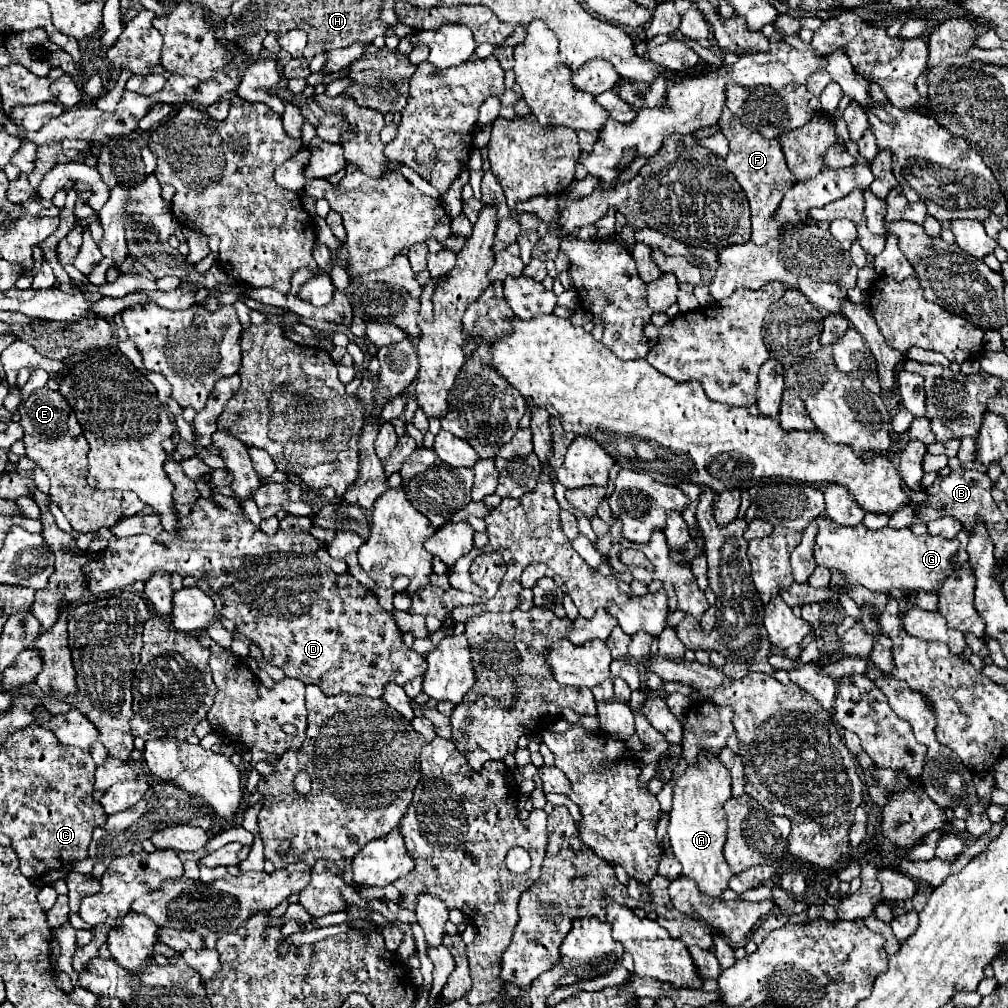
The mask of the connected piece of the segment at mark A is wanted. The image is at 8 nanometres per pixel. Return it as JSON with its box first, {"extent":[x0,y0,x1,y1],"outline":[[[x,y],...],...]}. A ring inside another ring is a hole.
{"extent":[668,753,734,899],"outline":[[[700,753],[698,765],[688,767],[686,773],[674,783],[674,805],[668,825],[672,851],[682,865],[682,875],[692,879],[704,895],[714,899],[728,889],[728,881],[734,875],[722,853],[728,829],[722,809],[726,799],[730,799],[730,773],[718,757],[706,759],[706,755]]]}

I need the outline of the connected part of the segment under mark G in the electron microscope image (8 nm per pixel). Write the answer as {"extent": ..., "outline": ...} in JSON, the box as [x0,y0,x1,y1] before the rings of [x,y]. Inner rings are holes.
{"extent":[814,513,958,593],"outline":[[[822,513],[818,517],[818,535],[814,545],[814,559],[818,565],[828,569],[840,569],[846,575],[846,583],[862,585],[870,591],[888,593],[890,589],[908,591],[928,591],[938,593],[944,579],[954,573],[952,563],[958,547],[958,539],[942,539],[934,535],[914,535],[908,527],[904,529],[866,529],[862,523],[858,527],[838,527],[830,523]]]}

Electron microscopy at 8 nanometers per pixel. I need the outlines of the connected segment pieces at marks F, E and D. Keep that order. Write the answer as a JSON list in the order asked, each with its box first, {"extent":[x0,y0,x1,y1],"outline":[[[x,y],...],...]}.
[{"extent":[718,109,794,245],"outline":[[[726,109],[722,111],[718,125],[722,133],[726,135],[726,139],[730,141],[730,153],[726,157],[726,167],[734,173],[736,181],[744,189],[748,203],[750,203],[752,241],[756,245],[762,245],[780,233],[778,223],[774,223],[774,211],[778,209],[778,203],[782,201],[786,189],[794,185],[794,177],[790,177],[782,149],[776,139],[764,139],[758,131],[750,131],[748,127],[740,123],[740,119],[732,111],[726,111]]]},{"extent":[18,387,122,533],"outline":[[[48,387],[34,391],[24,403],[20,403],[18,407],[20,419],[22,419],[22,427],[24,427],[24,445],[26,445],[26,455],[32,457],[50,477],[50,497],[52,501],[58,503],[58,507],[62,509],[62,513],[66,515],[66,519],[70,521],[72,529],[78,533],[96,533],[100,527],[112,527],[122,519],[122,493],[120,491],[100,491],[94,489],[86,483],[88,477],[88,443],[84,439],[84,433],[76,421],[76,415],[70,411],[66,399],[58,393],[58,391],[50,391]]]},{"extent":[86,497,426,699],"outline":[[[203,497],[197,500],[189,515],[179,518],[178,525],[176,538],[171,538],[171,534],[164,530],[158,539],[150,539],[150,535],[134,535],[108,543],[102,559],[86,565],[90,593],[124,589],[134,581],[148,581],[154,571],[176,571],[184,577],[192,575],[204,579],[210,585],[216,583],[216,593],[224,601],[224,617],[234,621],[238,631],[262,649],[264,661],[284,669],[286,677],[318,685],[326,695],[348,693],[374,699],[384,695],[386,683],[404,685],[426,673],[426,657],[404,645],[402,631],[392,613],[384,611],[376,595],[350,573],[336,575],[330,567],[320,563],[316,551],[322,543],[310,533],[286,535],[284,531],[276,531],[274,535],[266,535],[244,511],[230,513]]]}]

